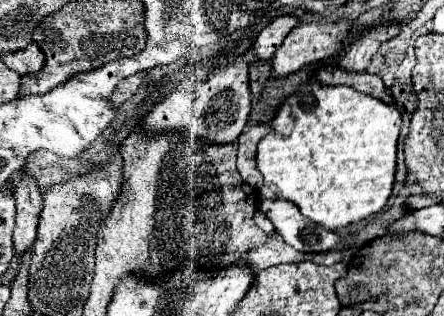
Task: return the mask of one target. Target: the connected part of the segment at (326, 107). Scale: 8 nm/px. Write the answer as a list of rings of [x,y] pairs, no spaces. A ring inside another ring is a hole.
[[[318,82],[302,84],[280,104],[270,124],[270,132],[258,142],[256,166],[264,176],[260,192],[264,198],[294,202],[306,218],[332,232],[360,222],[382,210],[392,194],[400,126],[400,110],[374,96],[356,92],[350,86],[322,86]]]

